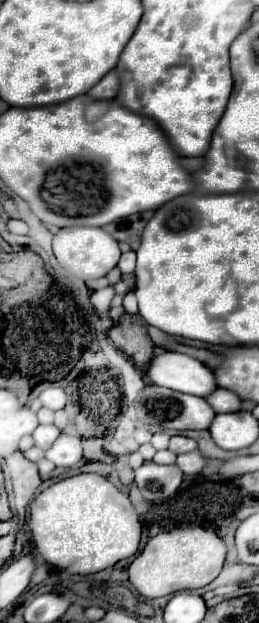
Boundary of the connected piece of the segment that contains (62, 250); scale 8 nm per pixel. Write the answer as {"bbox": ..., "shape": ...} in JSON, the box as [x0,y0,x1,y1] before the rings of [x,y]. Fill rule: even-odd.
{"bbox":[53,226,121,282],"shape":[[[75,226],[67,230],[59,230],[53,238],[53,254],[59,262],[59,266],[75,278],[81,278],[83,282],[87,280],[97,280],[107,276],[109,270],[113,270],[119,262],[121,250],[117,240],[107,234],[103,228],[85,228],[85,226]]]}

